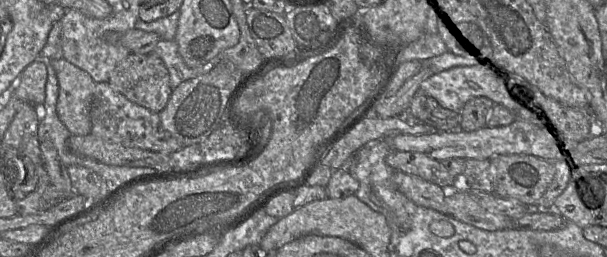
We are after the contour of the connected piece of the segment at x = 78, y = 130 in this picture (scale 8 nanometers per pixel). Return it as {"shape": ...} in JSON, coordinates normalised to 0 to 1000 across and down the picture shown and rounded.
{"shape":[[[105,226],[84,230],[84,253],[97,335],[92,405],[97,463],[117,525],[148,521],[148,420],[158,323],[143,280]]]}

